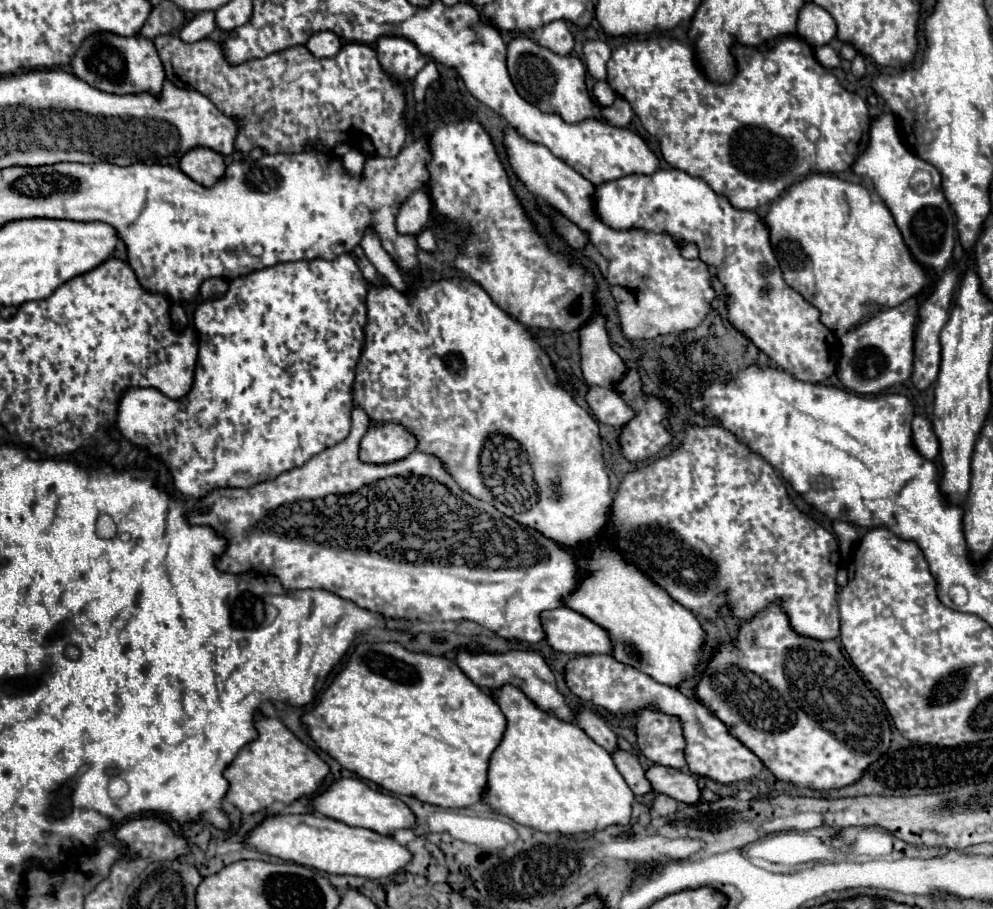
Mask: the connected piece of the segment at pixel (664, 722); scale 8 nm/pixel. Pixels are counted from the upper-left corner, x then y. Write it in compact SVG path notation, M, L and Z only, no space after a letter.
M644 710L636 720L636 736L640 752L662 766L682 768L684 760L684 736L678 718L660 712Z

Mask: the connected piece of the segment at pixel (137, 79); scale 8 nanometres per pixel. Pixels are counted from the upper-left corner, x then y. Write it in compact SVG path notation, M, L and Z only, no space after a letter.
M94 32L80 44L70 66L72 72L90 86L112 94L138 94L138 92L158 94L166 78L154 42L144 36L126 38L112 32Z

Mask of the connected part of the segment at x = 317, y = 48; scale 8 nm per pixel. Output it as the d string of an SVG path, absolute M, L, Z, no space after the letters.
M318 32L314 36L310 36L310 40L306 42L306 48L316 56L316 58L330 58L336 56L336 52L340 50L342 42L334 32Z

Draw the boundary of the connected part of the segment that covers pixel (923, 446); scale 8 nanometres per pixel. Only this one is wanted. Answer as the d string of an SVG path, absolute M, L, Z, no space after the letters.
M916 416L912 422L912 432L914 432L914 446L918 448L918 452L928 460L936 460L940 446L930 422L924 416Z

